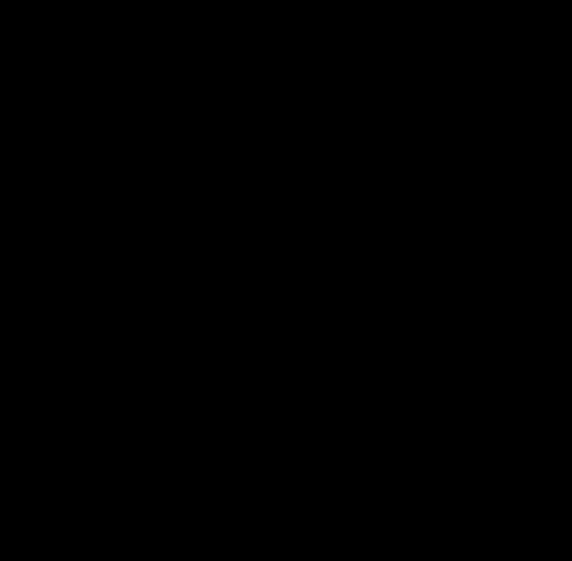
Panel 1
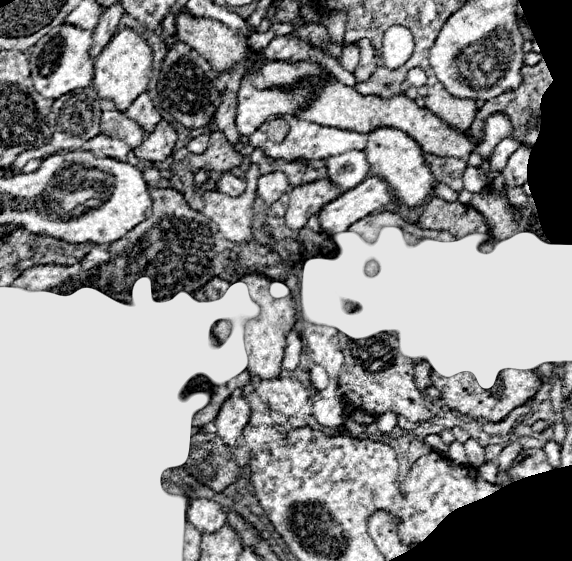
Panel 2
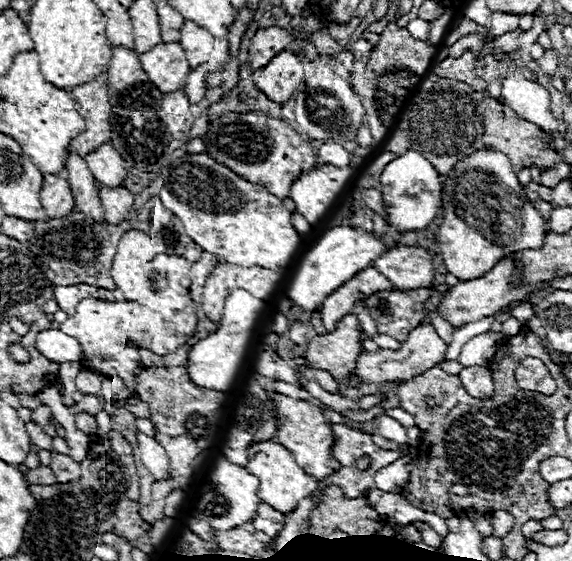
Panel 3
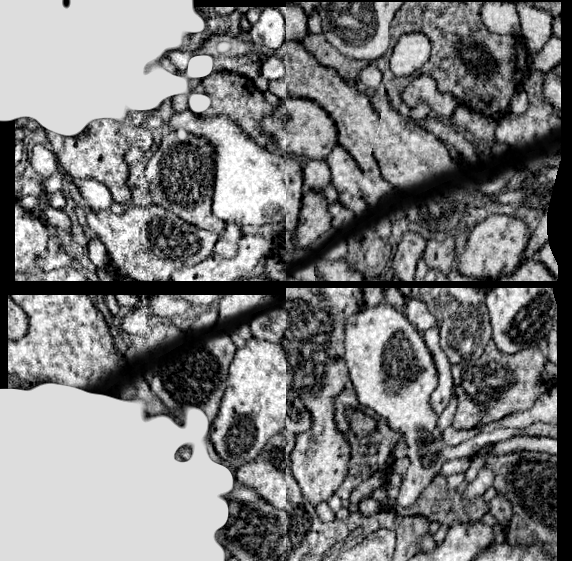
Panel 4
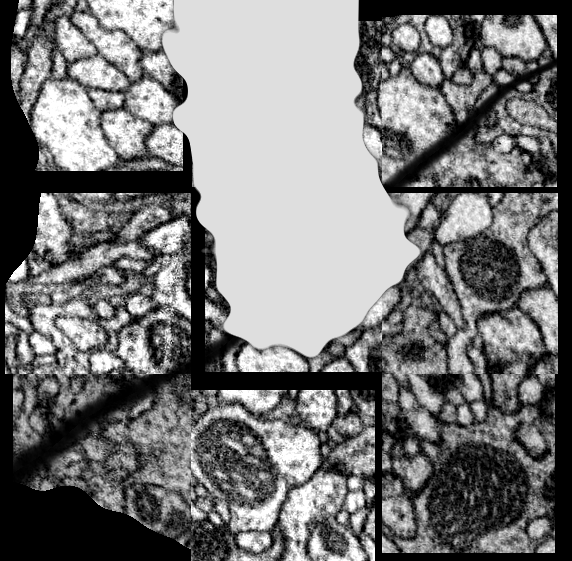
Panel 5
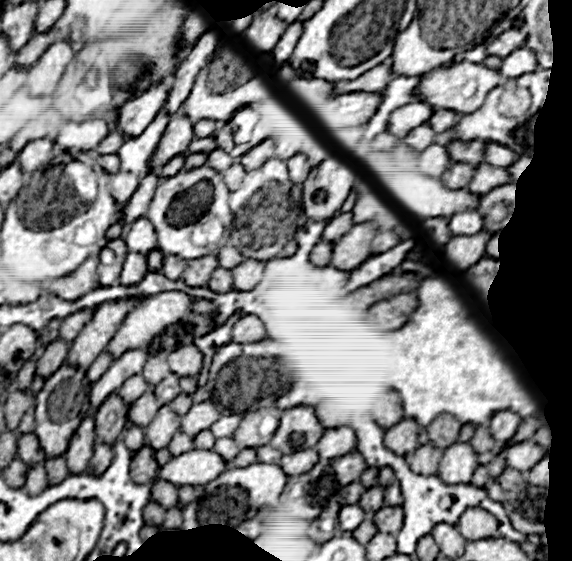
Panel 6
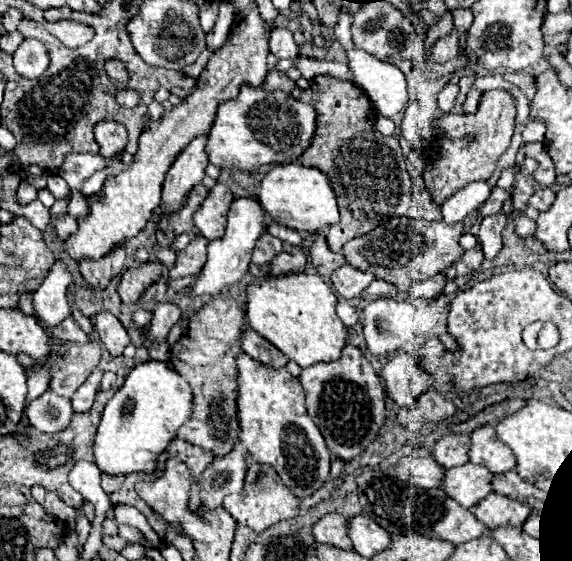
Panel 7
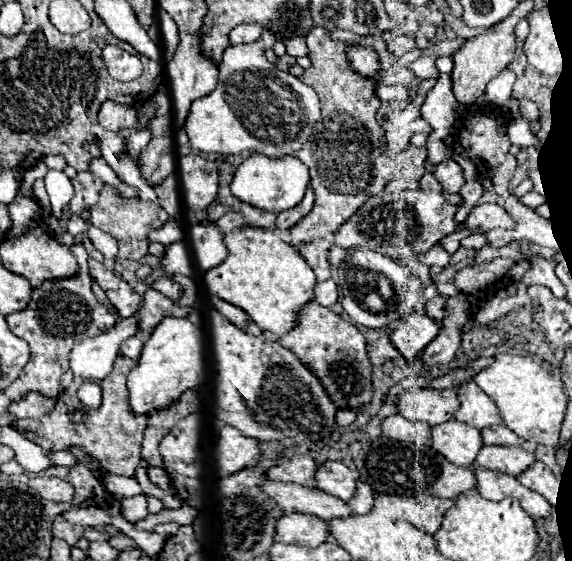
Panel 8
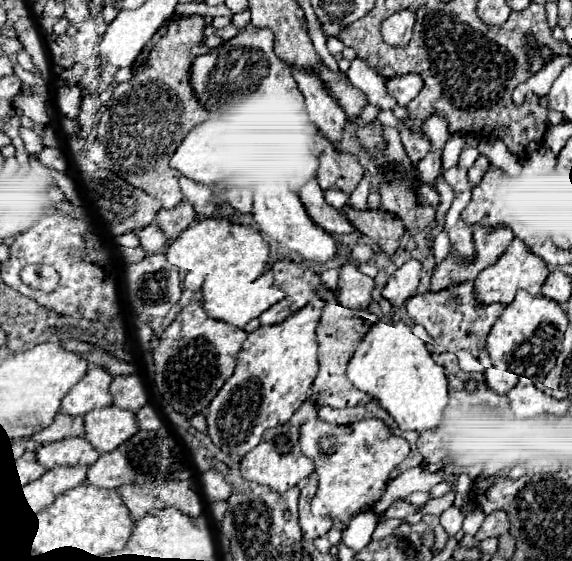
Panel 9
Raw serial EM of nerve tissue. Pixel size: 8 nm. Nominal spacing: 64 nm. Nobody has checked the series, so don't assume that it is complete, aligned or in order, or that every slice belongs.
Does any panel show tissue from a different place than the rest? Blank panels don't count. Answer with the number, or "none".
6

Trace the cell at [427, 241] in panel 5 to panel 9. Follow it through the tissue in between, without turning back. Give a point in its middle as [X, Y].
[356, 290]

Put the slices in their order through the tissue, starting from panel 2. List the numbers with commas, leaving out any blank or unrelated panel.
2, 4, 7, 9, 3, 8, 5

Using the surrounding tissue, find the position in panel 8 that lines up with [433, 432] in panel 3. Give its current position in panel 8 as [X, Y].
[51, 142]

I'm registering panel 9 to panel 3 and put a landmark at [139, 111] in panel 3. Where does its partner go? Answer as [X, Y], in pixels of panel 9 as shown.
[162, 448]

